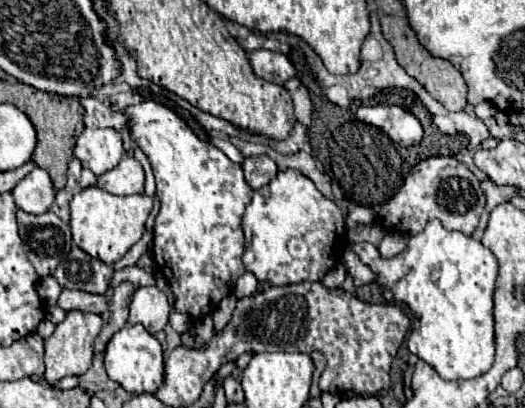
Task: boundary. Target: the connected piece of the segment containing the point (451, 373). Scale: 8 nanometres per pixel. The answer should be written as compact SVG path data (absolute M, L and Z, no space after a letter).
M430 220L396 258L382 258L368 242L354 244L352 250L376 274L382 296L388 302L404 302L416 316L408 342L412 354L428 362L444 380L472 380L490 370L496 352L492 294L498 262L482 242L446 230L440 220Z

